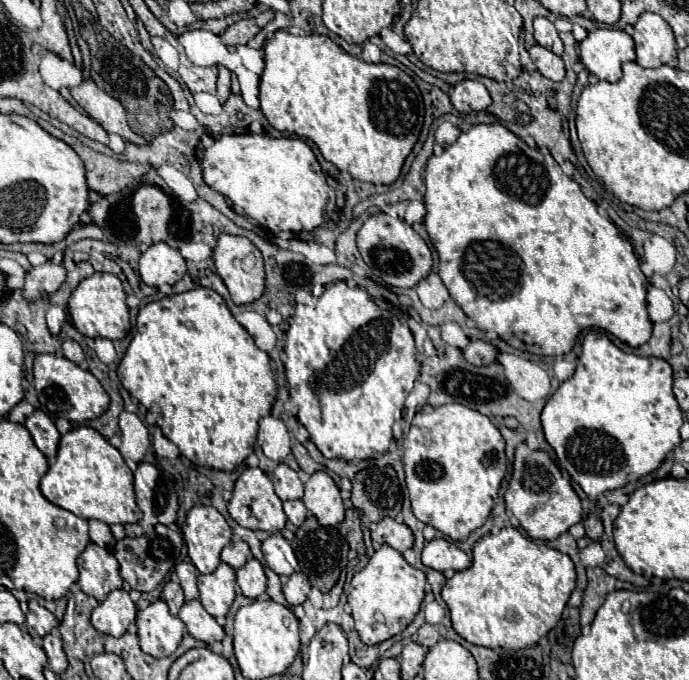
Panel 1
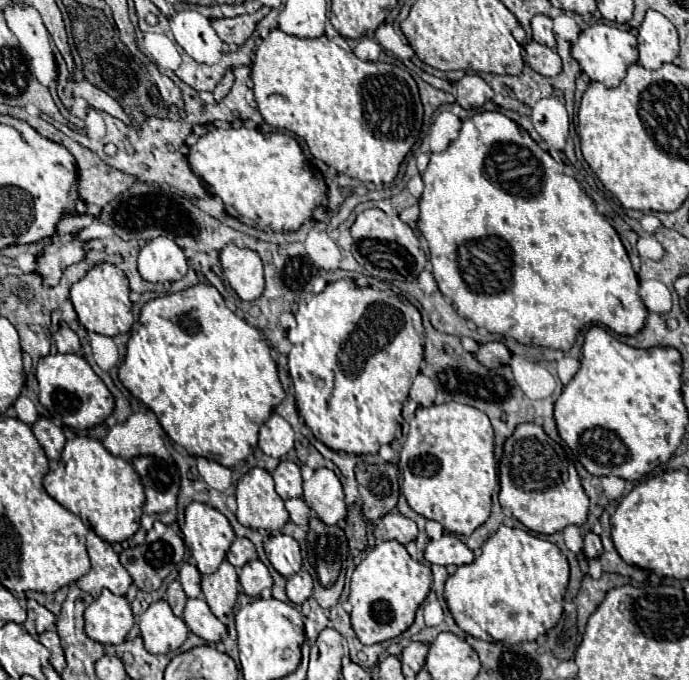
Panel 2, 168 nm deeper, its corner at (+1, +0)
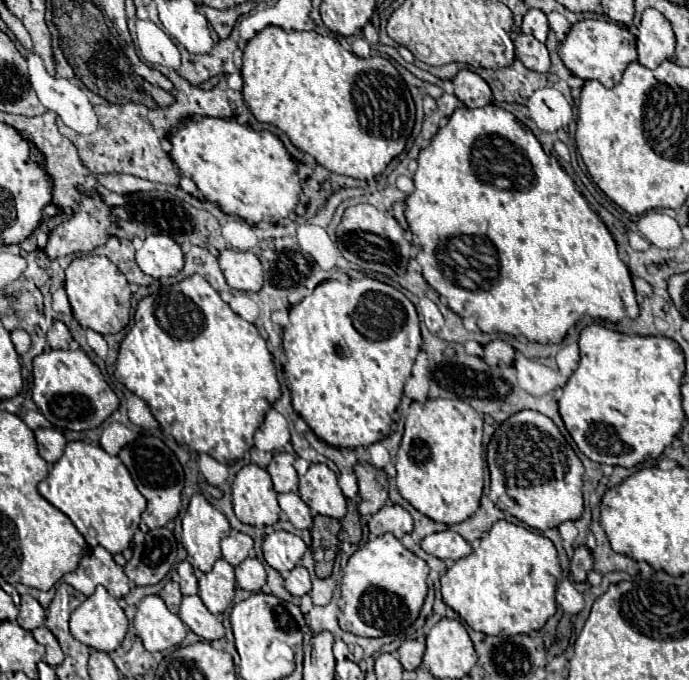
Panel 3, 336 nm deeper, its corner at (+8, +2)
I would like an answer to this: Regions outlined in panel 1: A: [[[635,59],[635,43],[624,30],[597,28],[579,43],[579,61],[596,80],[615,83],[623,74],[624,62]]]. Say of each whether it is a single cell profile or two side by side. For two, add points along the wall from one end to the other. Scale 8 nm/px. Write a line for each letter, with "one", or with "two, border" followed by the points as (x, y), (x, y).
A: one

